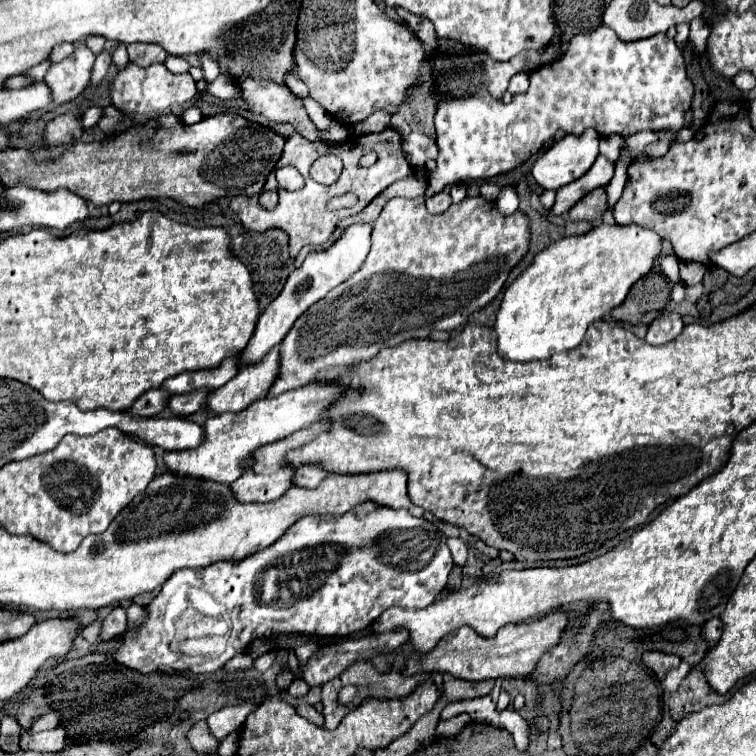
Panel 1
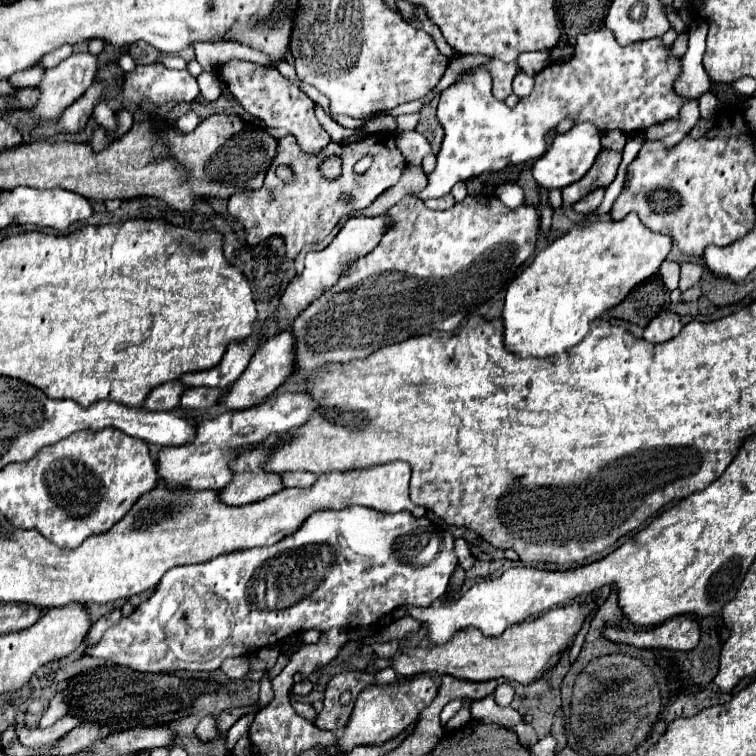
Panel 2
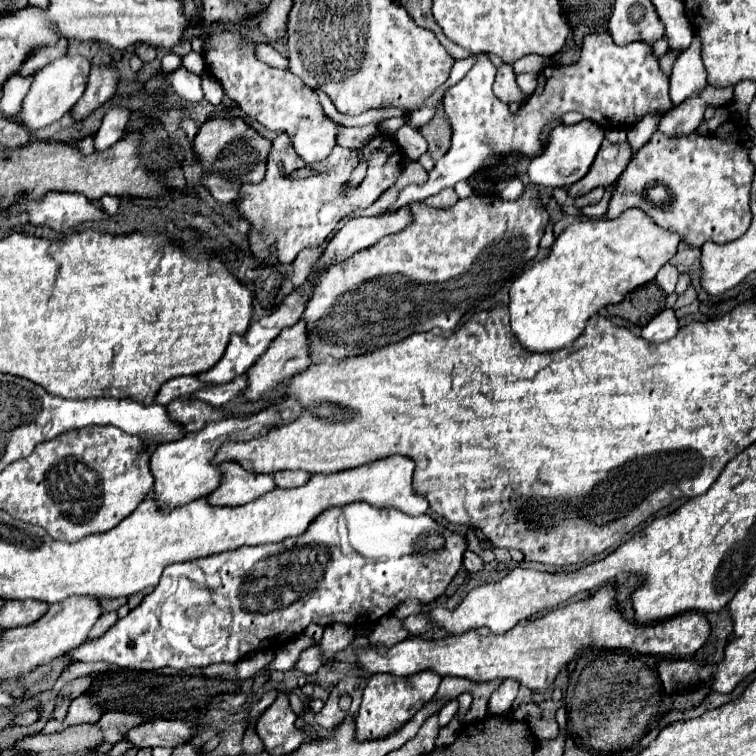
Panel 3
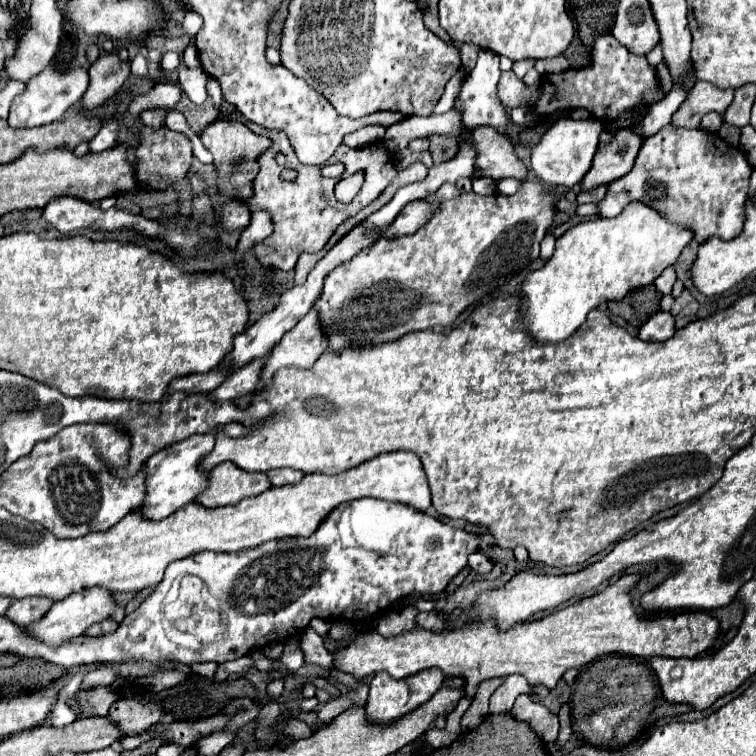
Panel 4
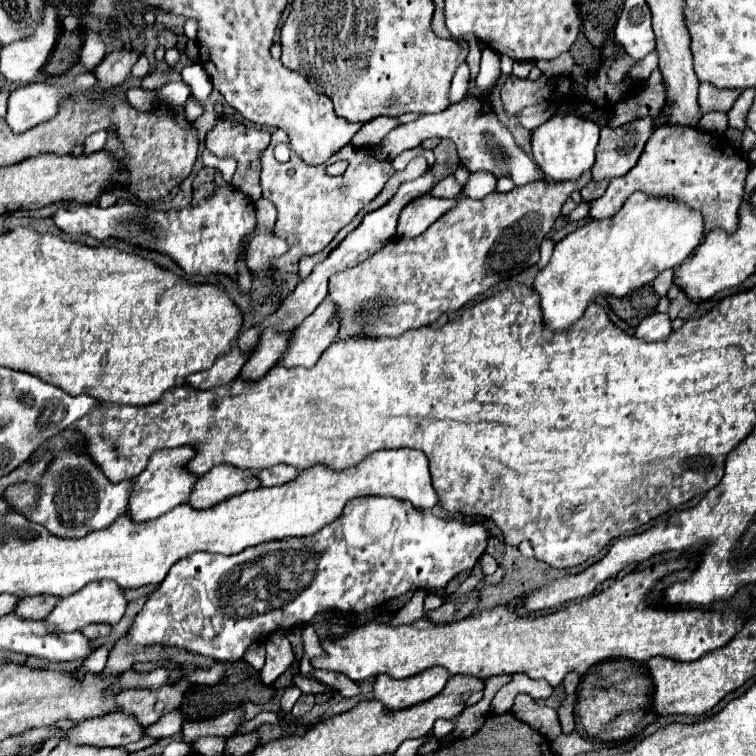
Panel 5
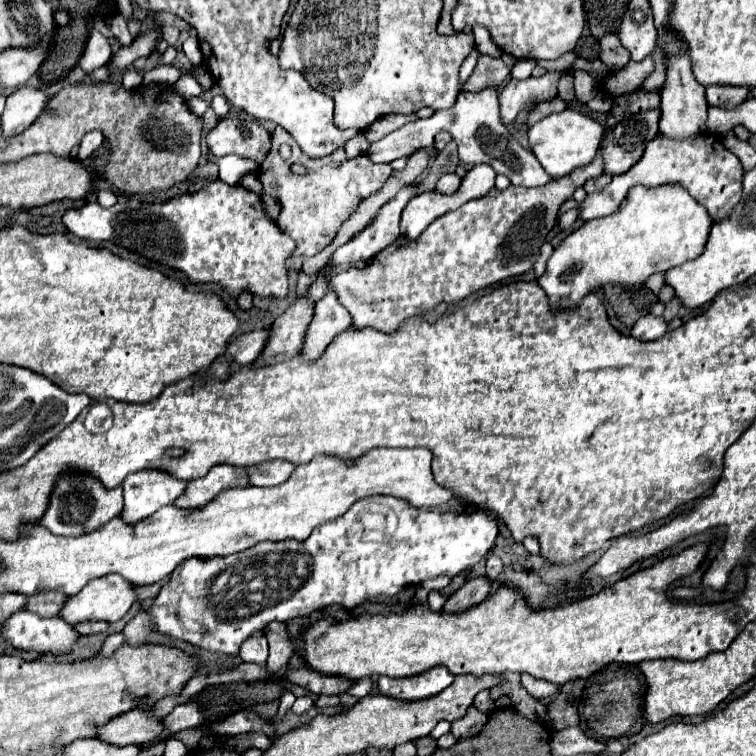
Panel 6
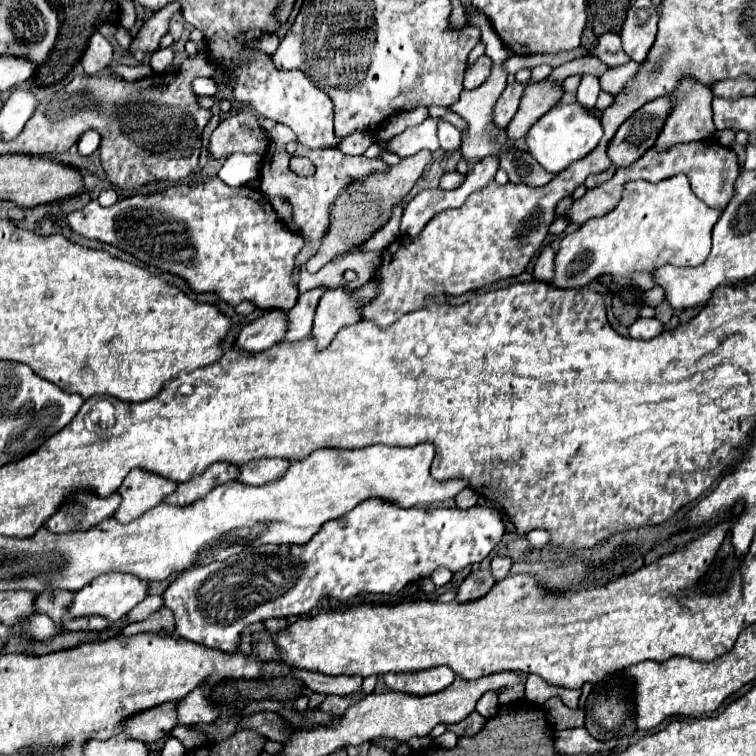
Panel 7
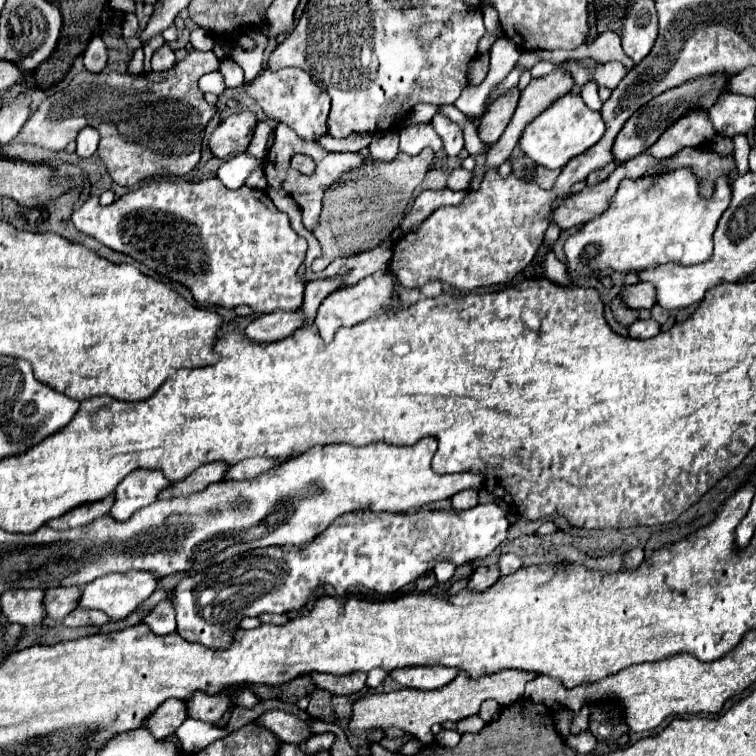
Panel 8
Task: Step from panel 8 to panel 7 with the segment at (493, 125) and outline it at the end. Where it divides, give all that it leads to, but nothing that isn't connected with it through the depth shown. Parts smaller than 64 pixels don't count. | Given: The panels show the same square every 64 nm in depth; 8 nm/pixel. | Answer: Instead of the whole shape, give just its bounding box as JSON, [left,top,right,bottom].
[494,82,524,128]

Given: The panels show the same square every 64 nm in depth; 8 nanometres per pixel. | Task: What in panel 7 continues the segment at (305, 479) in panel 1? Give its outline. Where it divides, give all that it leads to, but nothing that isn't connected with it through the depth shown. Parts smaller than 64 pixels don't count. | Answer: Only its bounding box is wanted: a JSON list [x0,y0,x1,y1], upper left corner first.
[240,458,288,484]

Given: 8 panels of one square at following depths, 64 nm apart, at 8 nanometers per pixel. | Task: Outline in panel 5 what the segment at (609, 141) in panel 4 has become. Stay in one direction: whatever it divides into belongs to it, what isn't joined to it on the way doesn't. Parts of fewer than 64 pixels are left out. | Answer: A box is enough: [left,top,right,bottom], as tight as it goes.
[592,116,656,180]

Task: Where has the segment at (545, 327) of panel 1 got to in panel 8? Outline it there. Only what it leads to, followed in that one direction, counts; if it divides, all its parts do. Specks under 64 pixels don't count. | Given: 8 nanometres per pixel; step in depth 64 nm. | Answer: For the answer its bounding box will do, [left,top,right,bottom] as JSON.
[564,168,732,280]

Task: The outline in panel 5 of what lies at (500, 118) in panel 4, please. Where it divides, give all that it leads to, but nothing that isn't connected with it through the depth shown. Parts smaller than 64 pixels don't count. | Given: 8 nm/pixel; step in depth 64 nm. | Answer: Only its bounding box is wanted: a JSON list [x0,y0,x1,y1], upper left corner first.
[476,48,500,88]

